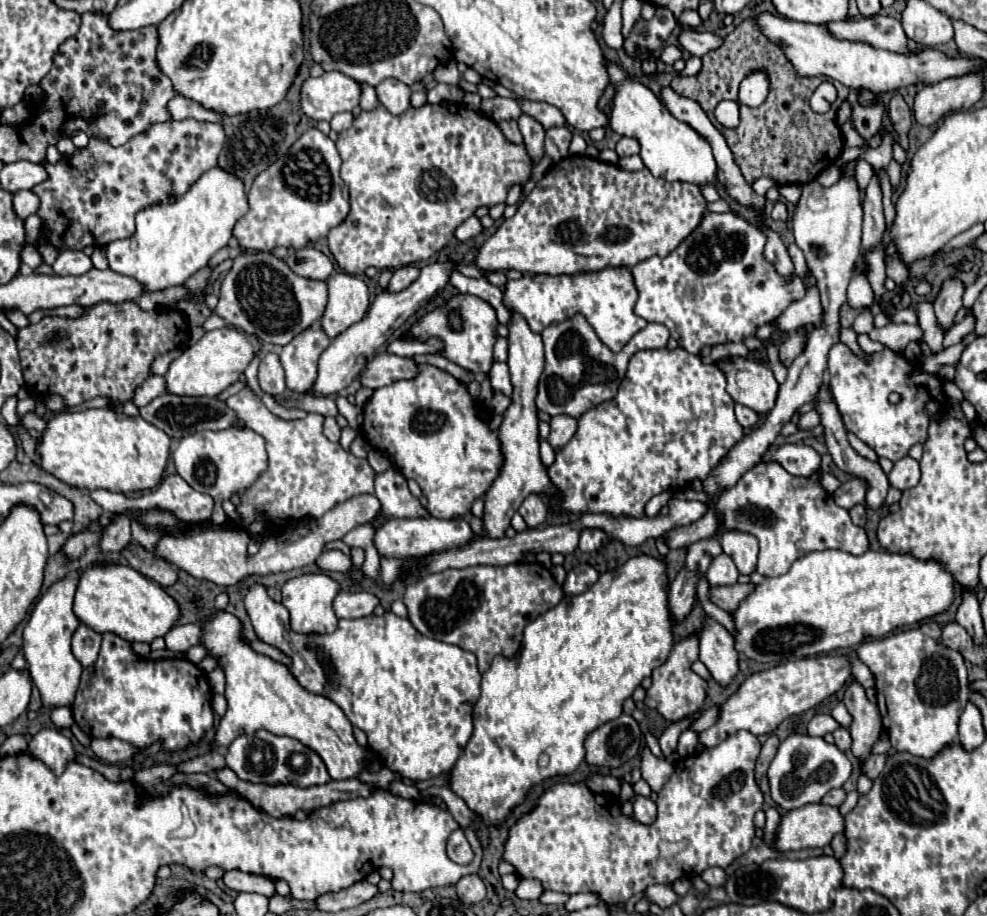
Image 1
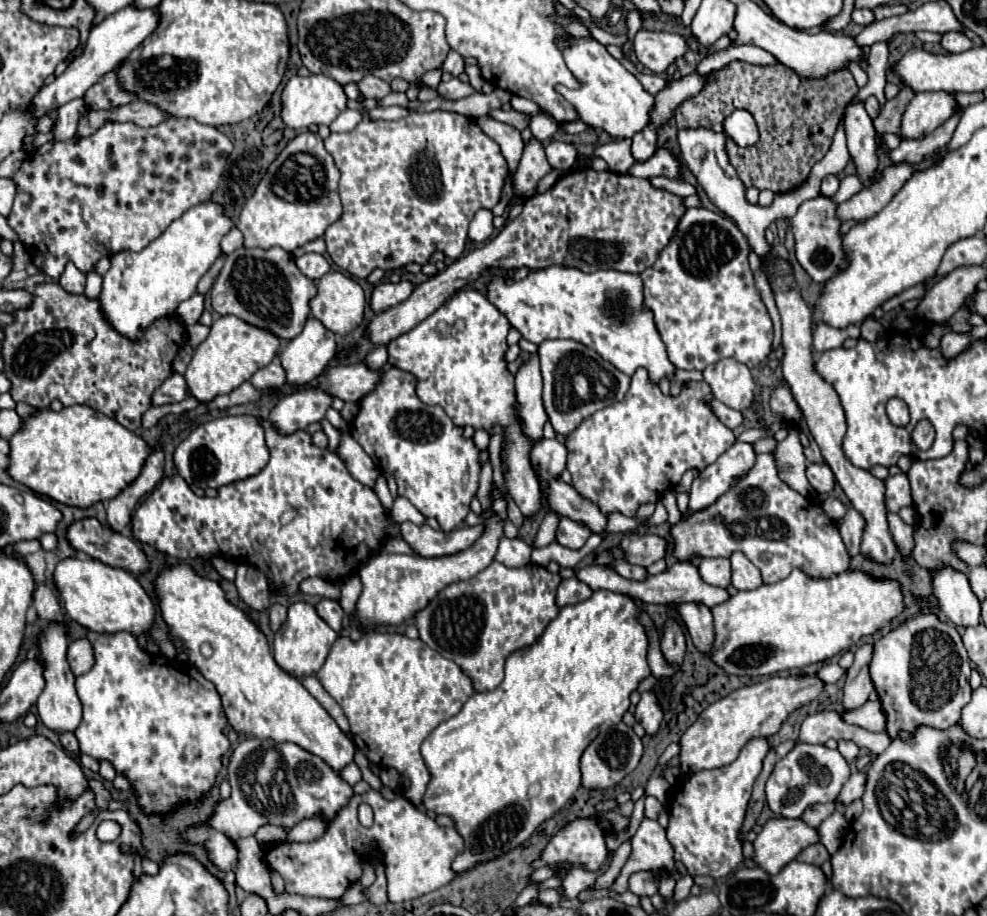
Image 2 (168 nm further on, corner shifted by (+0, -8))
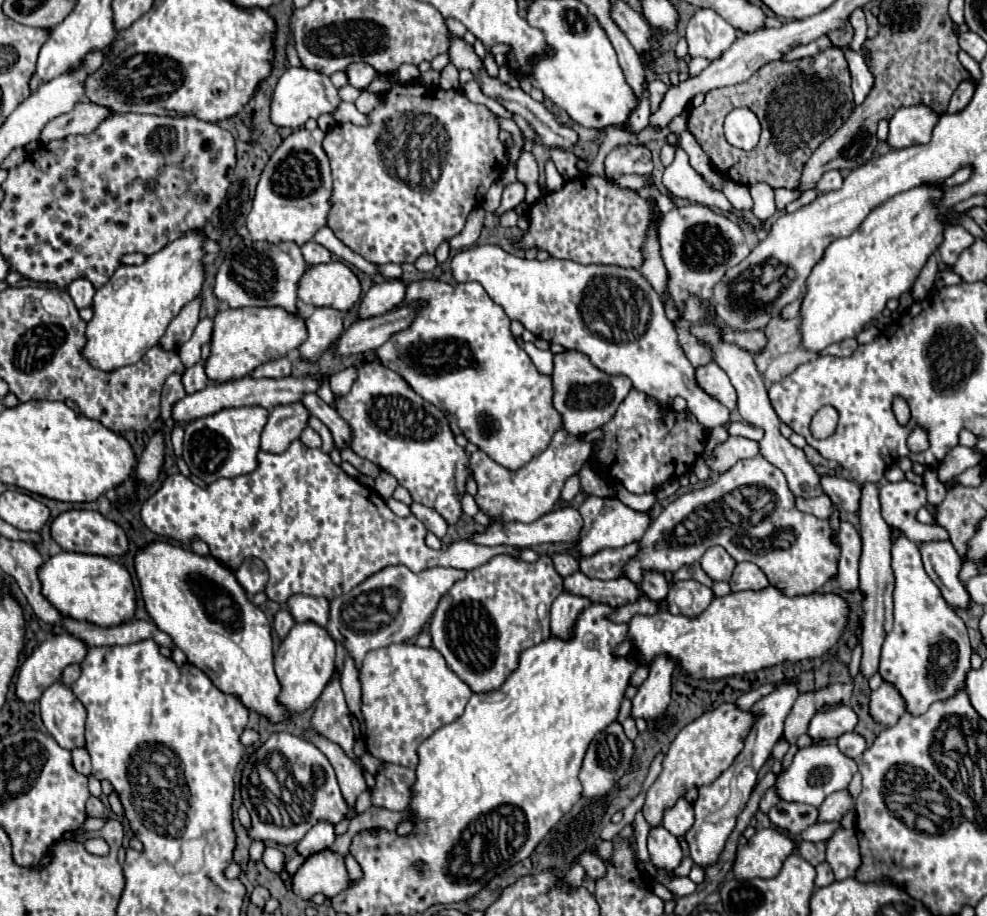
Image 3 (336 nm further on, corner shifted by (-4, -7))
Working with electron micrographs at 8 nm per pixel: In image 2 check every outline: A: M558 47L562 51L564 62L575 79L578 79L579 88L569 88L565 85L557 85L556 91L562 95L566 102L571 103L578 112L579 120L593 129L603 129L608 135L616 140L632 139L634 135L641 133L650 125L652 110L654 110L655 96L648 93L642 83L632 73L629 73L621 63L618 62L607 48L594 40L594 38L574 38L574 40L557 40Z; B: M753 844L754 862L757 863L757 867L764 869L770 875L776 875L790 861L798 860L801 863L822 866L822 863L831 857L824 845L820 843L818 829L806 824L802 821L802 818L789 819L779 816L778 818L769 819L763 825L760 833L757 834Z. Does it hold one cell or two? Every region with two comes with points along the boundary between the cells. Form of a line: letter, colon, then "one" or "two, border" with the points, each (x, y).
A: one
B: two, border (819, 843), (807, 846), (796, 857), (797, 859)

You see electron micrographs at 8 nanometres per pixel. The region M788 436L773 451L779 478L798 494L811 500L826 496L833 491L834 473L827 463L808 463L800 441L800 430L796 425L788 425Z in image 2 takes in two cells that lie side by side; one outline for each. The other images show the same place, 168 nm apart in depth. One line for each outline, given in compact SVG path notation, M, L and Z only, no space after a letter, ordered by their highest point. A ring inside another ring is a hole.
M788 425L788 436L780 442L773 451L779 478L798 494L811 500L818 497L817 491L812 488L805 470L808 466L800 441L800 430L796 425Z
M808 463L805 475L812 488L817 491L818 496L826 496L833 491L836 482L834 473L832 473L827 463Z

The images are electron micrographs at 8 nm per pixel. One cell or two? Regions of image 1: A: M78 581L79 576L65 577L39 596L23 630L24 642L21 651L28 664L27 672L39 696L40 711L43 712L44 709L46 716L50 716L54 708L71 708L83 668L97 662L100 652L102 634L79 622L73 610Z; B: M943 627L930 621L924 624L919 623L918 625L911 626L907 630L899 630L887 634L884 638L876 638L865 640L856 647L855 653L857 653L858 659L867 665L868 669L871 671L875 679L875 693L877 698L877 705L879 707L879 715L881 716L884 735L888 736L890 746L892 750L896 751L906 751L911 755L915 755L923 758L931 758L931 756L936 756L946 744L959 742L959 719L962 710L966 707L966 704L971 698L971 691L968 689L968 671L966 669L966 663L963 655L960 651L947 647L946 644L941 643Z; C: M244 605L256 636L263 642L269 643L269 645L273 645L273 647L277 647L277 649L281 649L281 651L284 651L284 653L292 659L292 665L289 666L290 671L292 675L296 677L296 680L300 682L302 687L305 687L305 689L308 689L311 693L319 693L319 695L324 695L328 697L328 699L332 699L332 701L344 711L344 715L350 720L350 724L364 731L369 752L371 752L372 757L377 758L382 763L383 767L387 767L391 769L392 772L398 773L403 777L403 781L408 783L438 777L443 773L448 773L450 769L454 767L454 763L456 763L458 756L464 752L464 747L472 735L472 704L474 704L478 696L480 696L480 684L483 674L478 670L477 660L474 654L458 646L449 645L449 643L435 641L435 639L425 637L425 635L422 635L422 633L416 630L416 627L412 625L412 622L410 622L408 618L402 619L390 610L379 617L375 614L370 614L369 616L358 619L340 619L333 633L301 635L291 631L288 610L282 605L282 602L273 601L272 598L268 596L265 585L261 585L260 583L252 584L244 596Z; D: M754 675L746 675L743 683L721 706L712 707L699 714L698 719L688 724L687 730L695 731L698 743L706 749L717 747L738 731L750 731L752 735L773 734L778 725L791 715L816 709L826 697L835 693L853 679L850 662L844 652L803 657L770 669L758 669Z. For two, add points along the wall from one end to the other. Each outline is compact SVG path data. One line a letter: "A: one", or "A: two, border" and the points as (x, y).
A: two, border (81, 623), (75, 629), (70, 639), (70, 650), (82, 668)
B: one
C: one
D: two, border (719, 706), (718, 716), (714, 722), (697, 734)

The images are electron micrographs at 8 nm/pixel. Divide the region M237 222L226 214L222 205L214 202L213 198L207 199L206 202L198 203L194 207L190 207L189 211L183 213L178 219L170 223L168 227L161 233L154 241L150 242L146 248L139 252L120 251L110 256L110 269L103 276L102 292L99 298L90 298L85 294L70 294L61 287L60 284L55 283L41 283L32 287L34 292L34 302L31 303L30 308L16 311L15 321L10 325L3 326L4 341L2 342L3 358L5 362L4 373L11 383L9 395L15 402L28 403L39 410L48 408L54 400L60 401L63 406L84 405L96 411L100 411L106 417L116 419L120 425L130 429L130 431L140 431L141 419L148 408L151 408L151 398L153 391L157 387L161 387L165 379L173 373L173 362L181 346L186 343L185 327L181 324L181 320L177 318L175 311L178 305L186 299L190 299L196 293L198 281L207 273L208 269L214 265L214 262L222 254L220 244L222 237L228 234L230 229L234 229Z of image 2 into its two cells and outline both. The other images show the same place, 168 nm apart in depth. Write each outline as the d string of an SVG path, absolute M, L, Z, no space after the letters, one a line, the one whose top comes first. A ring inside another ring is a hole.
M213 198L207 199L206 202L190 207L189 211L170 223L163 233L142 251L120 251L110 256L110 269L103 276L99 300L104 315L106 315L106 319L110 321L112 327L125 337L135 340L156 319L175 316L178 305L182 301L190 299L197 292L198 281L222 254L222 249L220 249L222 237L228 234L231 231L230 229L234 229L236 224L237 222L226 214L226 210L223 210L220 203L214 202Z
M55 283L34 285L34 287L32 287L32 292L34 292L34 302L31 303L30 308L16 311L14 314L15 321L10 325L3 326L5 336L2 342L3 358L5 362L4 373L11 383L9 395L12 399L14 399L15 402L28 403L28 405L32 405L34 408L39 408L39 410L48 408L54 400L60 401L65 407L71 405L84 405L96 411L100 411L100 413L106 415L106 417L116 419L120 425L126 427L126 429L130 429L130 431L140 431L143 414L145 414L148 408L151 408L153 391L157 389L157 387L161 387L164 380L173 373L172 365L174 358L176 358L181 346L186 343L185 327L181 324L181 320L179 320L176 315L156 319L154 323L142 331L138 339L133 340L129 339L129 337L125 337L122 333L118 333L118 331L112 327L110 321L108 321L106 315L104 315L99 298L90 298L85 294L70 294L66 292L60 284Z

